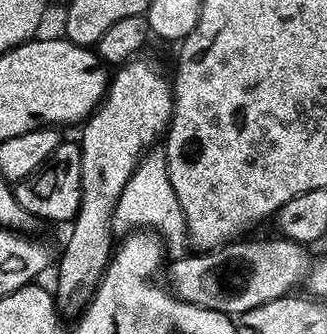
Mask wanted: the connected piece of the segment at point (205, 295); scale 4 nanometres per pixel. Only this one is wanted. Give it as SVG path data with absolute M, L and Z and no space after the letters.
M284 237L274 238L269 247L264 246L263 239L237 242L241 241L230 242L208 253L185 253L174 258L177 260L169 267L169 279L177 298L212 311L223 311L230 317L241 317L246 311L288 295L296 288L293 287L297 283L296 276L302 272L297 243Z

